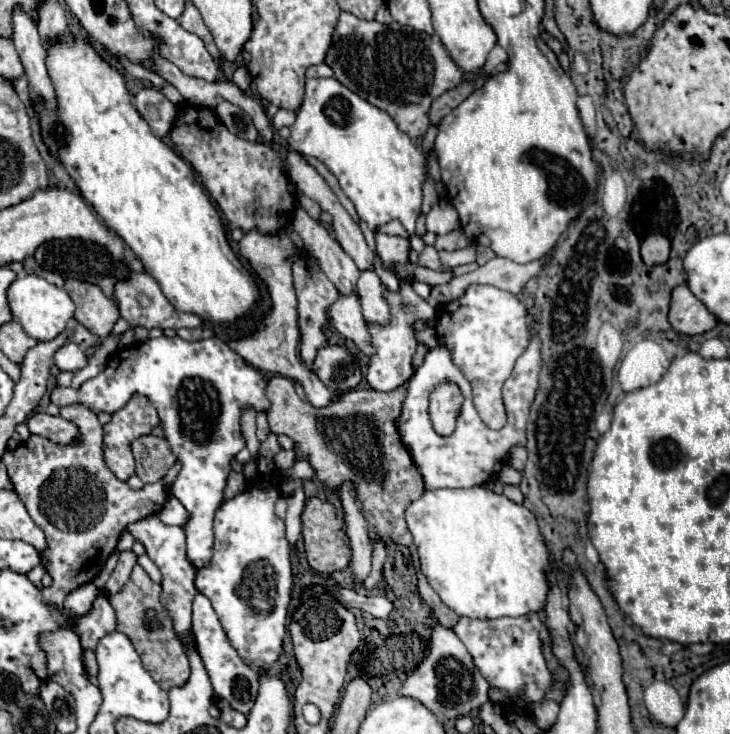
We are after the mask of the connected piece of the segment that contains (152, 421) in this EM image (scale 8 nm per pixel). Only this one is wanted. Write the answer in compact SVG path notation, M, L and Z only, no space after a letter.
M133 394L131 400L117 412L111 414L111 420L103 426L103 458L107 468L119 478L119 480L127 480L133 472L135 472L135 460L131 456L131 440L135 440L135 436L141 434L149 434L155 426L159 424L159 416L155 406L141 394Z

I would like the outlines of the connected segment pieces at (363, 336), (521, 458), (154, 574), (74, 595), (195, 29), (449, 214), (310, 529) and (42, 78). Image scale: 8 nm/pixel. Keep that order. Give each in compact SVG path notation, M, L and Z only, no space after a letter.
M339 296L337 302L329 308L329 316L331 316L331 324L335 326L335 330L343 336L349 336L365 356L371 358L375 354L375 346L371 342L369 328L361 314L359 298Z
M513 446L513 448L509 450L509 464L511 464L513 468L517 468L519 472L523 470L525 460L527 460L527 450L525 450L523 446Z
M143 554L143 556L139 556L137 558L137 562L143 566L143 570L149 574L149 578L153 580L153 582L161 582L163 580L163 576L161 576L161 572L159 572L159 568L149 560L149 556L147 554Z
M85 584L83 588L77 588L75 592L71 592L65 600L67 614L87 612L87 608L91 608L91 600L95 600L95 592L97 592L95 584Z
M187 2L185 12L183 12L183 16L181 16L179 24L181 24L187 32L197 34L197 36L207 44L207 50L211 52L211 56L213 56L215 60L219 60L219 58L221 58L221 52L219 52L219 48L215 46L215 40L213 40L211 32L207 30L207 26L205 26L205 22L203 22L203 18L201 18L199 10L197 10L191 2Z
M447 200L437 202L431 208L431 212L427 214L427 230L433 232L433 234L447 234L455 226L459 228L459 216L457 216L455 208Z
M311 496L305 500L303 512L301 512L301 524L303 524L303 548L307 564L319 572L319 574L333 574L339 570L345 570L351 560L351 548L347 544L345 536L345 524L339 516L337 506L333 506L327 500L321 500L319 496Z
M17 4L13 8L13 42L29 76L31 92L43 96L49 108L55 108L55 90L45 66L45 48L35 20Z

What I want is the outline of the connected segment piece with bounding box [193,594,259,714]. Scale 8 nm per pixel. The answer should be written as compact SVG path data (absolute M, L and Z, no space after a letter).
M197 594L193 600L193 634L197 640L197 652L203 658L203 664L209 672L215 694L221 696L223 700L227 700L227 704L231 704L231 708L247 714L255 702L255 696L257 696L259 676L231 646L231 642L227 640L217 616L215 616L211 602L203 594Z

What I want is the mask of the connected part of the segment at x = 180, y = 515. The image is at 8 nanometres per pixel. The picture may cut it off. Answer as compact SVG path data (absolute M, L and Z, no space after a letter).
M173 494L167 498L167 504L163 506L163 510L161 510L157 516L159 516L159 520L163 520L165 524L175 524L175 526L183 526L185 520L187 520L185 508L179 504L179 500L175 500Z

